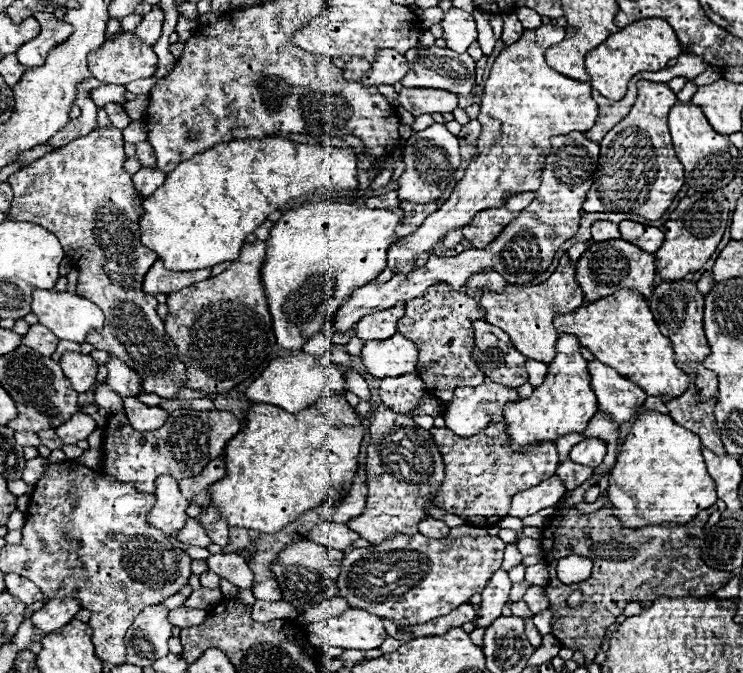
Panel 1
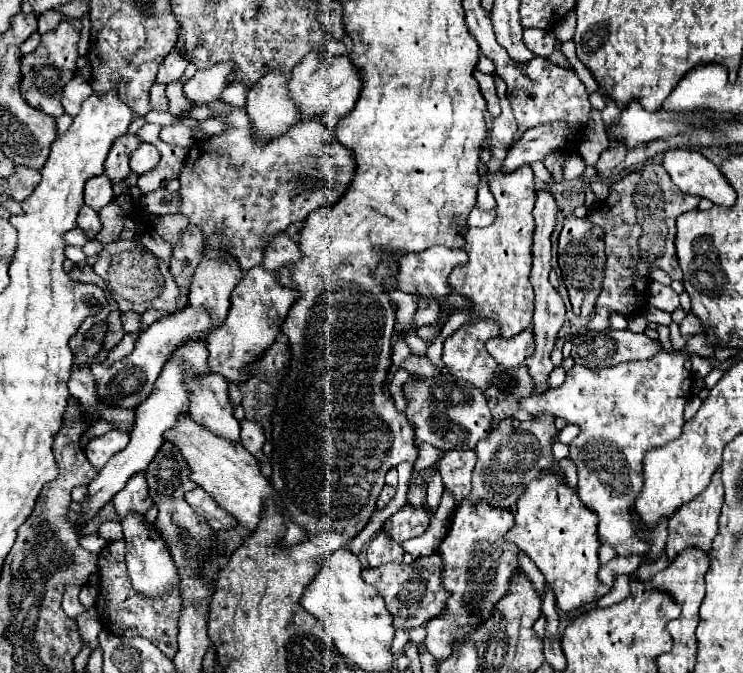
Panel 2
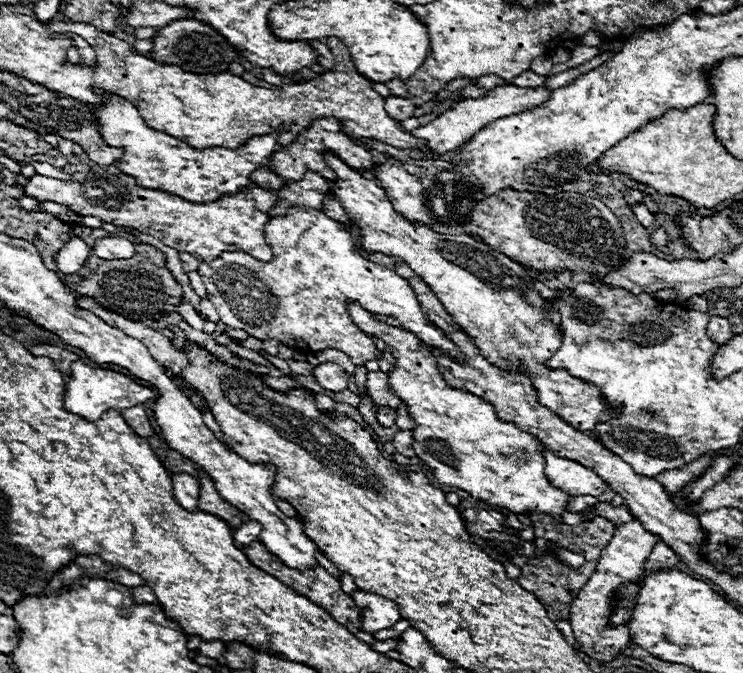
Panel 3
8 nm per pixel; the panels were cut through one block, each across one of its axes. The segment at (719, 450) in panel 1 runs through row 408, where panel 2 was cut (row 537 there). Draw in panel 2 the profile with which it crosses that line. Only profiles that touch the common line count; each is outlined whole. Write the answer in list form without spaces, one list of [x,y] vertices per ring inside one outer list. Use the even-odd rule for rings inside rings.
[[[720,470],[712,476],[710,486],[698,494],[692,502],[684,504],[668,522],[668,544],[666,544],[666,556],[668,560],[674,560],[682,550],[686,548],[698,548],[702,552],[708,552],[712,546],[712,540],[718,532],[718,516],[720,516],[720,506],[724,502],[724,488],[720,480]]]

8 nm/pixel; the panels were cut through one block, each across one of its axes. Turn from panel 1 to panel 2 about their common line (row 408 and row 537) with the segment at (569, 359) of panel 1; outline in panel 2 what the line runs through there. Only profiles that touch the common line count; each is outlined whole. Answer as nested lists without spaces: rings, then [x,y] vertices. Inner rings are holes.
[[[542,472],[518,500],[516,524],[506,534],[506,542],[518,546],[538,566],[554,590],[556,606],[562,612],[596,602],[610,592],[610,588],[598,580],[600,540],[596,526],[598,516],[578,500],[574,488],[568,488],[566,482],[560,482],[560,476],[552,472]]]

